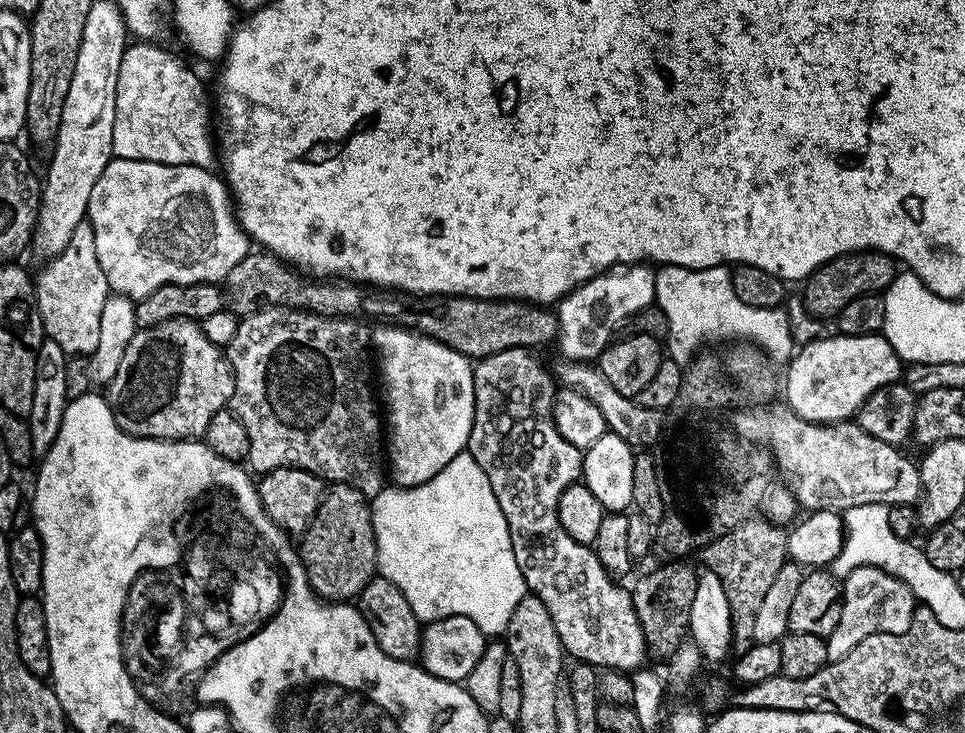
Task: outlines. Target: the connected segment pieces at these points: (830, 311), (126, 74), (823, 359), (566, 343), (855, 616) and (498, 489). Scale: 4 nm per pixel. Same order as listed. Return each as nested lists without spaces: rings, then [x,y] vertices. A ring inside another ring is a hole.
[[[852,252],[849,256],[839,256],[823,264],[803,281],[804,308],[809,316],[820,322],[831,321],[842,310],[842,306],[846,306],[846,302],[854,302],[854,298],[859,296],[883,293],[897,271],[897,261],[885,252]]]
[[[137,41],[123,52],[115,94],[114,133],[111,138],[113,157],[119,160],[154,161],[160,165],[198,166],[213,171],[218,162],[218,152],[214,150],[210,110],[202,84],[182,59],[162,47],[154,42]]]
[[[821,335],[803,345],[788,360],[788,377],[782,380],[782,396],[784,392],[788,407],[811,424],[851,421],[874,390],[895,384],[902,376],[901,358],[884,335],[831,335]]]
[[[644,262],[624,266],[621,272],[608,270],[598,276],[585,279],[574,291],[567,293],[555,309],[556,320],[560,323],[559,355],[565,360],[595,361],[605,348],[612,343],[620,323],[631,321],[637,312],[653,307],[650,295],[656,290],[656,272]]]
[[[880,568],[854,569],[842,580],[842,599],[838,605],[840,625],[827,636],[829,661],[841,660],[862,638],[870,634],[902,634],[912,624],[918,601],[896,576]]]
[[[511,348],[502,350],[499,356],[482,356],[475,361],[472,377],[476,409],[467,451],[471,452],[474,462],[482,466],[486,478],[490,478],[494,498],[498,498],[498,506],[502,506],[502,514],[510,530],[514,558],[518,562],[518,570],[522,570],[525,589],[546,602],[546,610],[550,610],[550,618],[554,618],[554,630],[558,630],[565,653],[573,661],[593,665],[600,670],[643,669],[644,659],[649,659],[650,653],[632,605],[631,591],[608,575],[589,545],[574,542],[574,538],[562,530],[562,522],[558,522],[558,498],[562,498],[562,490],[581,479],[584,454],[558,434],[556,422],[552,419],[552,403],[558,388],[553,373],[549,369],[547,372],[536,356],[539,355],[527,348]]]

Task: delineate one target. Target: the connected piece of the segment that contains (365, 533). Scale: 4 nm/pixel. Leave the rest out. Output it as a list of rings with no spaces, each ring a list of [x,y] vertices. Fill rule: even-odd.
[[[333,483],[325,491],[324,499],[320,501],[316,517],[304,531],[298,544],[298,560],[306,570],[310,586],[321,600],[329,602],[352,602],[377,575],[376,566],[376,535],[372,525],[372,506],[369,497],[363,496],[354,486]]]

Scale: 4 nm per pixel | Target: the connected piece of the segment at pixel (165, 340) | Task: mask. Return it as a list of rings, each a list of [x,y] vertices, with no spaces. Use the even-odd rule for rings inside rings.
[[[171,320],[141,328],[130,338],[118,374],[106,385],[106,399],[118,426],[122,426],[126,434],[151,440],[195,440],[203,437],[210,418],[231,401],[233,390],[232,367],[221,345],[210,342],[197,321]]]

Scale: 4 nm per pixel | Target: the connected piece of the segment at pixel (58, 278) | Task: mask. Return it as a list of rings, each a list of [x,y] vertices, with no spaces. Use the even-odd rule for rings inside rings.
[[[85,222],[79,224],[70,242],[58,255],[51,257],[48,264],[34,280],[36,305],[44,323],[44,335],[55,347],[64,351],[65,357],[85,358],[98,346],[98,333],[102,323],[102,306],[106,306],[110,289],[106,274],[98,262],[94,250],[94,230]]]

